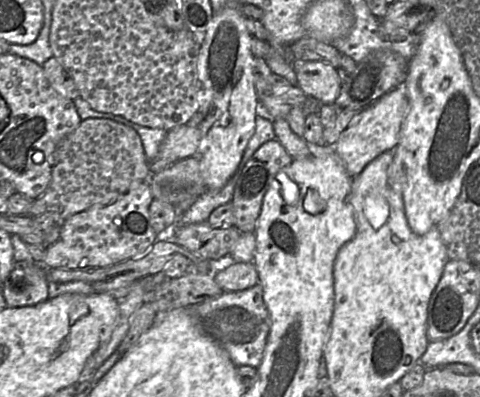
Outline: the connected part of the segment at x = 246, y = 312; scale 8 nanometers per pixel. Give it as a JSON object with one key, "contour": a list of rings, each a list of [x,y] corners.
{"contour":[[[260,283],[242,291],[225,291],[215,298],[186,308],[189,308],[199,329],[225,350],[236,366],[259,367],[270,332],[270,315]]]}

